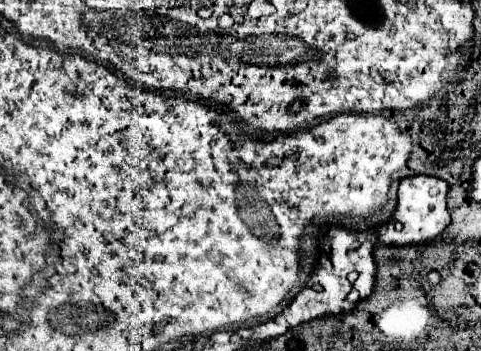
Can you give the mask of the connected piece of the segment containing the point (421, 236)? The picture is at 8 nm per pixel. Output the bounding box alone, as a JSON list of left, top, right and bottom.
[394,176,450,246]

